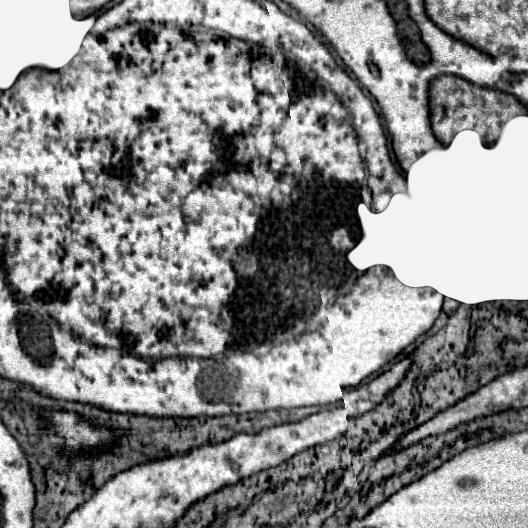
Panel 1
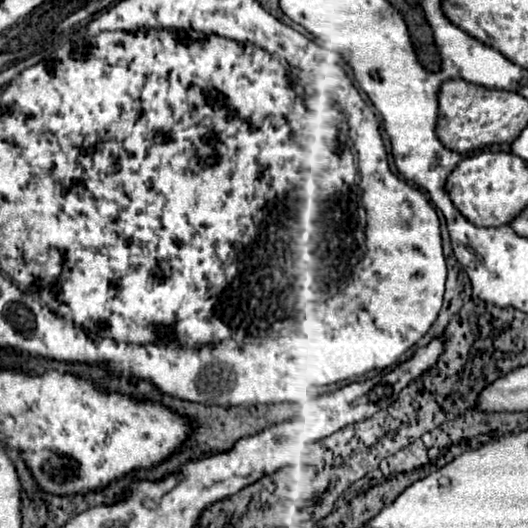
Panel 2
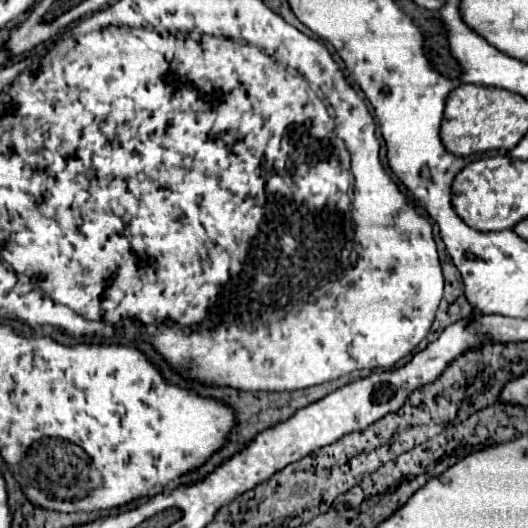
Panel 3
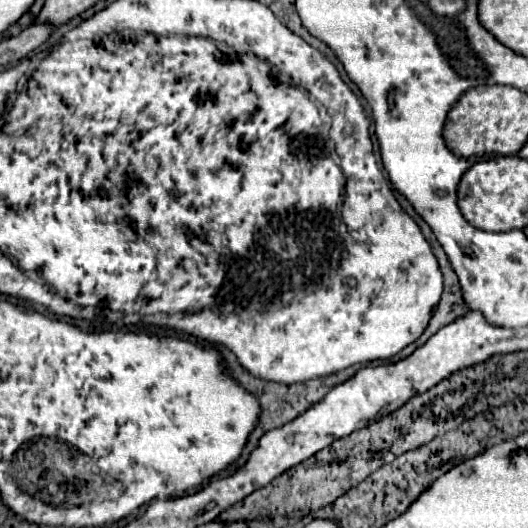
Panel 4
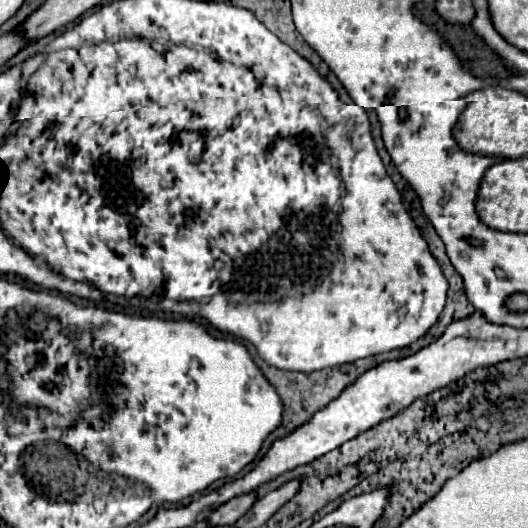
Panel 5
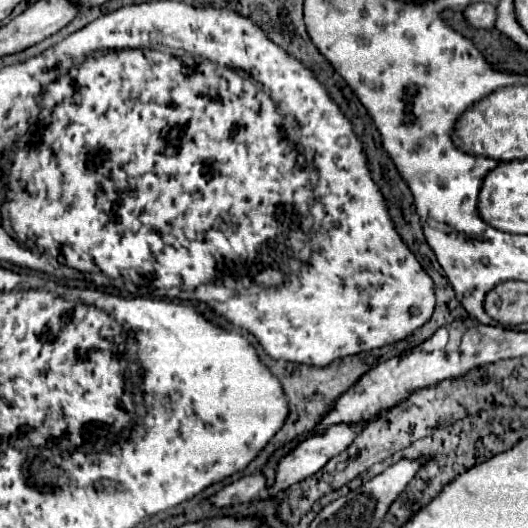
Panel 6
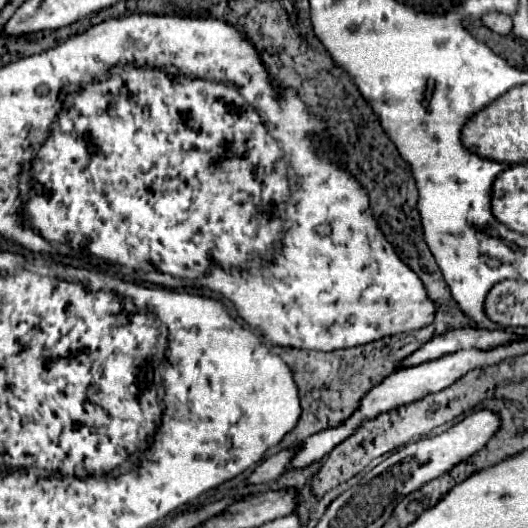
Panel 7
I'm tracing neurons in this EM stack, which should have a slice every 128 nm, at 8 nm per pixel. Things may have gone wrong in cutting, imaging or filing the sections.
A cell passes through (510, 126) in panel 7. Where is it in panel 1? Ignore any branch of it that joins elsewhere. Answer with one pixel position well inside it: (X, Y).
(464, 117)

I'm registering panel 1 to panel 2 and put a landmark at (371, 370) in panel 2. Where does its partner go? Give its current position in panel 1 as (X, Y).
(369, 369)

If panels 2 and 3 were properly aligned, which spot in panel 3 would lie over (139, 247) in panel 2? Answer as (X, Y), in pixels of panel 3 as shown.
(140, 242)

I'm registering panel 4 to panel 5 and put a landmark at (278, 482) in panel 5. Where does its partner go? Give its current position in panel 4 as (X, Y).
(270, 483)

